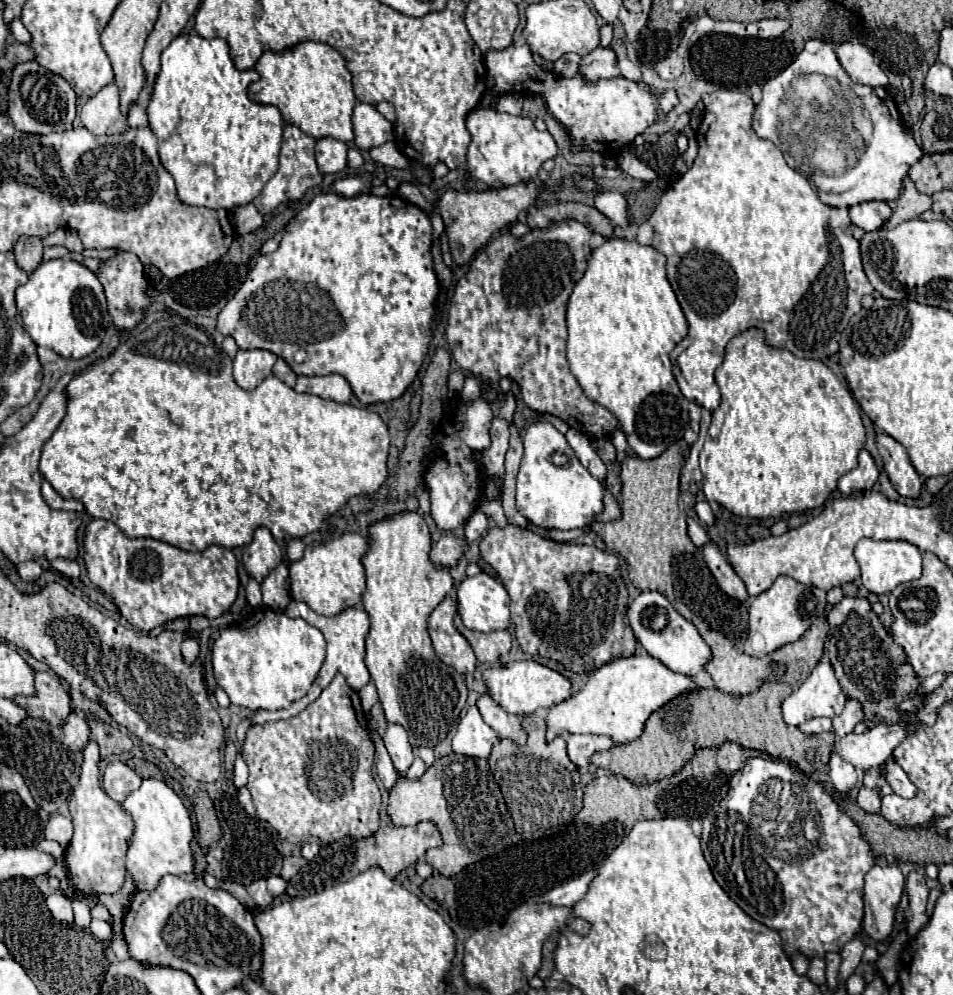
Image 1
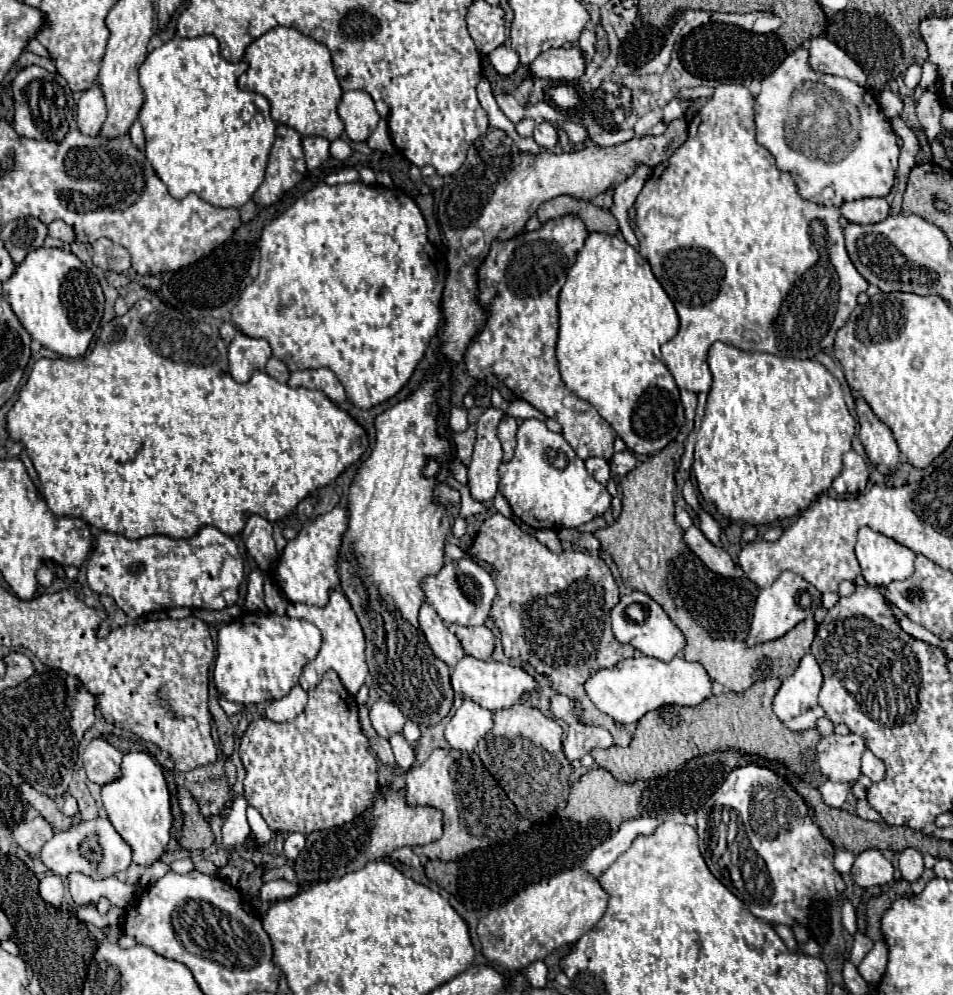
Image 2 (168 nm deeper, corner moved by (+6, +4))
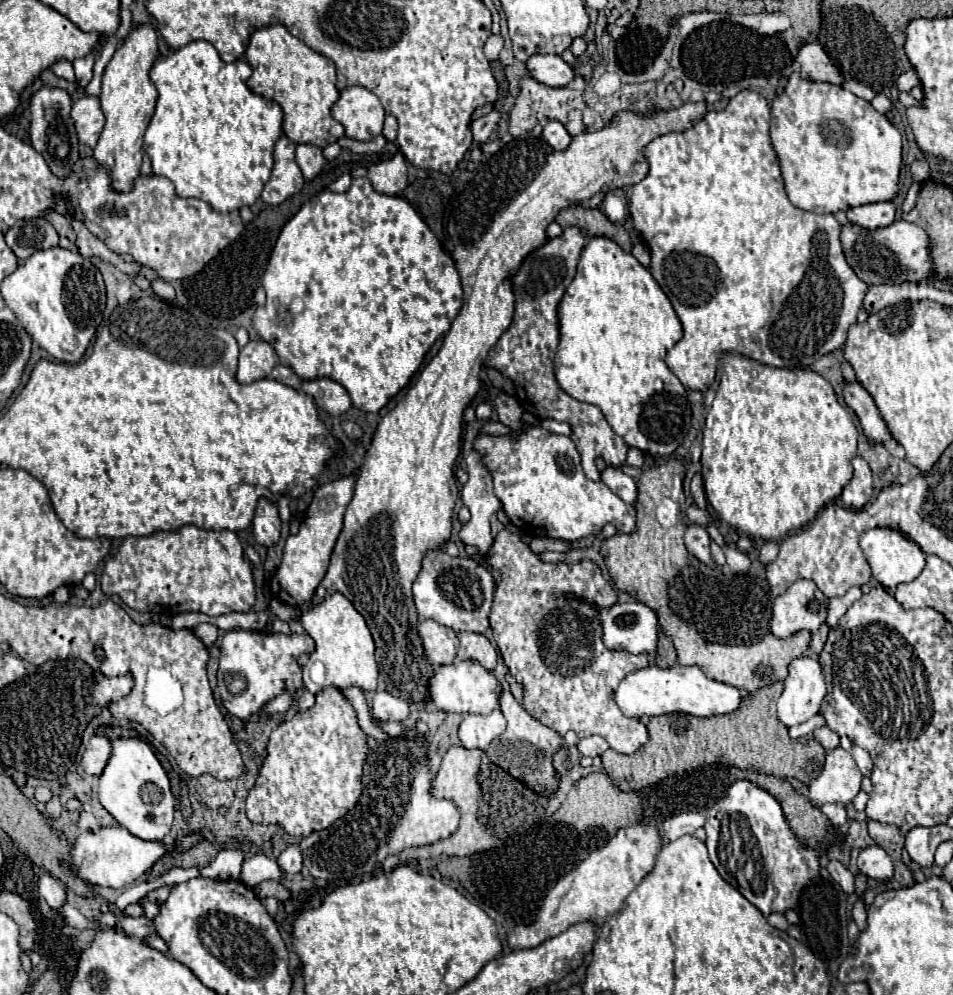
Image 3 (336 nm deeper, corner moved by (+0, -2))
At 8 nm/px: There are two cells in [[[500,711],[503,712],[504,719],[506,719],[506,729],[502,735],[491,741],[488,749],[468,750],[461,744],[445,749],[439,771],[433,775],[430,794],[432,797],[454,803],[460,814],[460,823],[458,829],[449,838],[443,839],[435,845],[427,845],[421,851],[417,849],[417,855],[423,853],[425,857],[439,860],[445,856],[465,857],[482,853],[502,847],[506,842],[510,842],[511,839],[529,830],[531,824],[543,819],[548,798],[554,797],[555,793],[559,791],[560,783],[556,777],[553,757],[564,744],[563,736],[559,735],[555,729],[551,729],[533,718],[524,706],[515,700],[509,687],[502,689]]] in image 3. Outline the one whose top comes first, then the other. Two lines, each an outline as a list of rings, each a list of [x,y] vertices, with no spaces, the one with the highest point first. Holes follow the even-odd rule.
[[[509,687],[502,689],[500,711],[506,719],[506,729],[502,735],[491,741],[488,749],[484,750],[488,759],[533,793],[548,798],[554,797],[559,791],[560,783],[556,777],[553,757],[564,744],[563,736],[533,718],[524,706],[515,700]]]
[[[461,744],[445,750],[439,771],[433,775],[430,794],[454,803],[460,814],[460,823],[449,838],[435,845],[427,845],[421,851],[417,849],[417,855],[423,853],[425,857],[439,860],[445,856],[465,857],[482,853],[502,847],[529,830],[531,824],[543,819],[548,797],[533,793],[523,783],[495,766],[484,750],[468,750]]]

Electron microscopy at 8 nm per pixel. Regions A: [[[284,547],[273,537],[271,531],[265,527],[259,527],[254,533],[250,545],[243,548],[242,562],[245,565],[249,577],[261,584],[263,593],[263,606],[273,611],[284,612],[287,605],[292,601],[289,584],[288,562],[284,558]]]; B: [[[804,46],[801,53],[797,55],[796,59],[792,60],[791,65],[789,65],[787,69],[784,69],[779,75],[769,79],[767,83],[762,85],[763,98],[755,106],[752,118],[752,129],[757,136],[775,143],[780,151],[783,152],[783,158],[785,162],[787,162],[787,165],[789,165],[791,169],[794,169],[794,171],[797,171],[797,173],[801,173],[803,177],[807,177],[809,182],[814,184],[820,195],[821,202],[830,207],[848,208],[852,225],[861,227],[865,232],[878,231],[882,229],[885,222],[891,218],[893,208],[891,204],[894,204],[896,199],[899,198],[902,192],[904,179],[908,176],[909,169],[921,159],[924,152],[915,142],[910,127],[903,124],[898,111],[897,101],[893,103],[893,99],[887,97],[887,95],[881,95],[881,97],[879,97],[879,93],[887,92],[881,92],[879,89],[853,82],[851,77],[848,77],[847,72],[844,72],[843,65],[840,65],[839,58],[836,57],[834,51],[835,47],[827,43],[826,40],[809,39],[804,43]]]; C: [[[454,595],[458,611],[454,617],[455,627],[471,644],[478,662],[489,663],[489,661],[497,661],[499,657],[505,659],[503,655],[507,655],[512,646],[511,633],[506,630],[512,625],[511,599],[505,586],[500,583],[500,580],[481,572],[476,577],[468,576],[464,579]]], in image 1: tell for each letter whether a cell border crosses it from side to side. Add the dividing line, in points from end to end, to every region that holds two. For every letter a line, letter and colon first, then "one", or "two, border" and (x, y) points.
A: two, border (284, 561), (275, 566), (262, 583)
B: two, border (890, 204), (883, 200), (869, 200), (848, 208)
C: two, border (459, 614), (462, 622), (469, 628), (481, 631), (505, 630)

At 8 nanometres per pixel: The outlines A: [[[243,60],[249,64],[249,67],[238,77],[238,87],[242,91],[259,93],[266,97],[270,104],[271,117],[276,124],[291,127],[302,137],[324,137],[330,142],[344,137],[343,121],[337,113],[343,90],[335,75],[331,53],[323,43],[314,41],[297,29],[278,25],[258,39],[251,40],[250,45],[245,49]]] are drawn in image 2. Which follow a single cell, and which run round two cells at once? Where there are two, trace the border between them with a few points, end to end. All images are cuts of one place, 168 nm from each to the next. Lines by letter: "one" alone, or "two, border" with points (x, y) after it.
A: one

